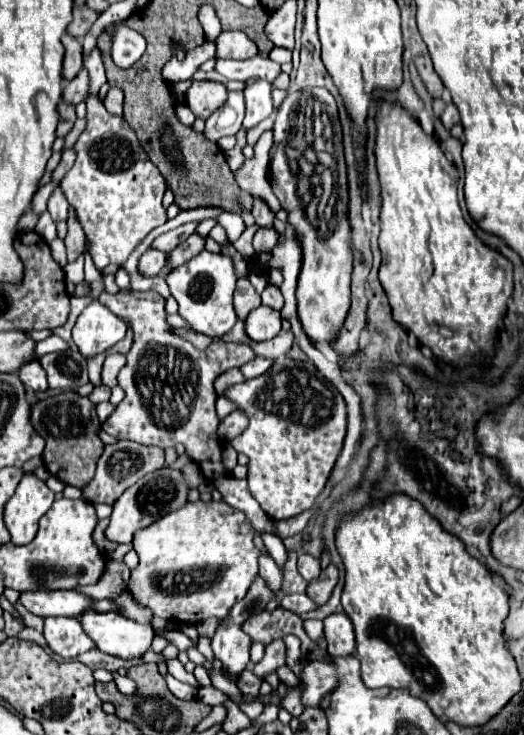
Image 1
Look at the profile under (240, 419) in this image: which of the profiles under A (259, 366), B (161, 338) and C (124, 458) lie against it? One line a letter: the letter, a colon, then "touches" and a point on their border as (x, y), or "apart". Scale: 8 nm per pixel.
A: apart
B: touches (216, 432)
C: apart

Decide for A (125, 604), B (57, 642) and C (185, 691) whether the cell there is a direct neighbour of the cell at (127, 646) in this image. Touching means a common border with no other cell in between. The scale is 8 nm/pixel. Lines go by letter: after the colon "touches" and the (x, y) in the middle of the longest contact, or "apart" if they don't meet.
A: touches (131, 619)
B: touches (86, 632)
C: apart

